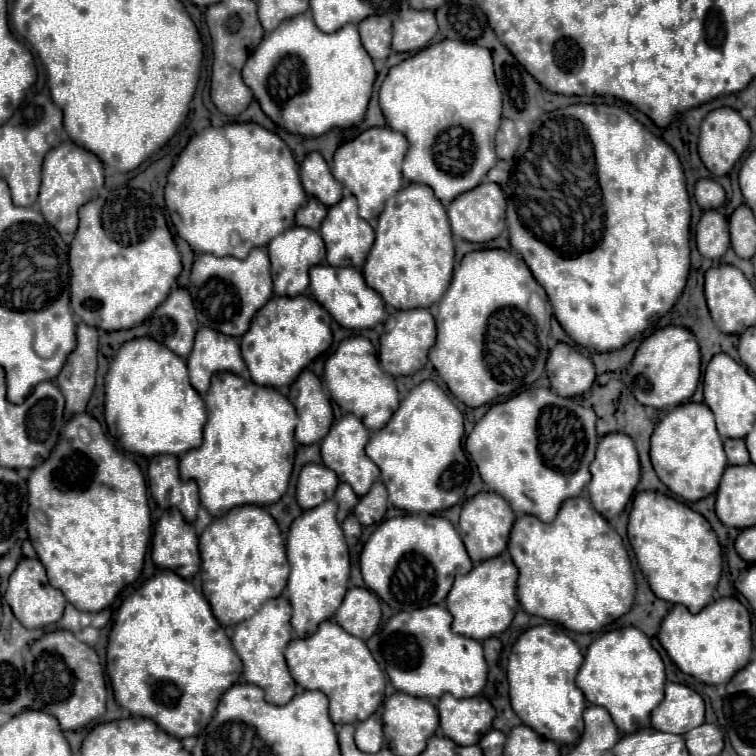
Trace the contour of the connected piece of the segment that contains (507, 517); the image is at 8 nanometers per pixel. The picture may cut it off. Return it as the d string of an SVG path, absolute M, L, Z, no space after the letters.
M480 492L464 502L458 523L458 532L474 564L502 554L508 546L508 536L514 524L514 512L508 502L494 492Z

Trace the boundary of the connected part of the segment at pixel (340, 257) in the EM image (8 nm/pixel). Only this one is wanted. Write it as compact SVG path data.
M344 196L340 204L328 208L328 216L324 218L324 224L320 228L320 236L326 244L326 260L330 266L352 266L362 268L372 244L374 244L374 230L372 226L360 218L358 204L354 196Z

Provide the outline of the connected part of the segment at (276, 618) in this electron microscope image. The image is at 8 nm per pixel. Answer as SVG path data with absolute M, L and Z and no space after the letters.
M282 596L268 600L252 618L240 622L232 636L232 644L244 664L246 682L262 688L266 692L266 700L270 704L286 704L296 694L296 682L292 680L284 654L282 654L290 642L290 636L292 636L290 604Z

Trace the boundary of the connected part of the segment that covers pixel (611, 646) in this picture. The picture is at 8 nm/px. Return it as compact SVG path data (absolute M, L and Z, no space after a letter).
M634 626L604 632L596 638L586 652L586 658L578 670L576 686L584 692L586 700L604 706L620 732L630 734L650 726L650 712L664 698L664 662L652 648L648 636Z

